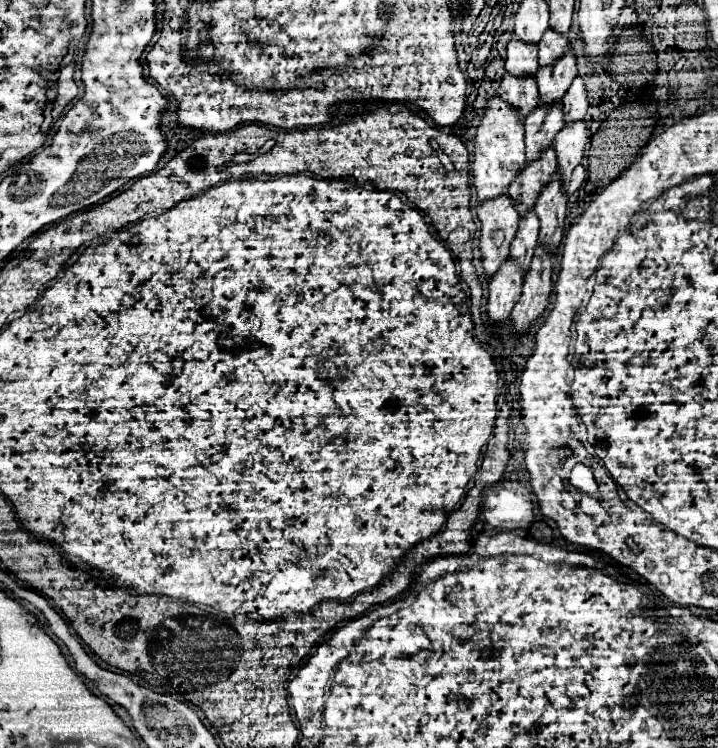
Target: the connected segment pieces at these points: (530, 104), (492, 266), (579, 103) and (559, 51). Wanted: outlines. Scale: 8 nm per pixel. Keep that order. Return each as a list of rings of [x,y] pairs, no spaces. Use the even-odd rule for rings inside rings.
[[[504,73],[500,81],[500,95],[512,107],[520,109],[524,117],[526,113],[530,113],[530,109],[534,109],[534,105],[538,105],[538,99],[540,99],[534,77],[514,77],[510,73]]]
[[[510,195],[494,197],[476,205],[476,215],[482,225],[480,229],[480,251],[484,273],[490,277],[498,271],[500,263],[508,257],[510,241],[518,229],[518,211],[510,201]]]
[[[578,75],[570,89],[566,91],[566,95],[562,97],[562,105],[564,105],[564,117],[566,117],[566,123],[570,121],[578,121],[586,115],[586,109],[588,109],[588,99],[586,99],[586,87],[584,87],[584,81],[582,77]]]
[[[548,29],[548,33],[542,35],[542,41],[538,43],[538,61],[540,65],[552,65],[566,51],[568,51],[568,37],[562,33],[554,33],[554,29]]]

